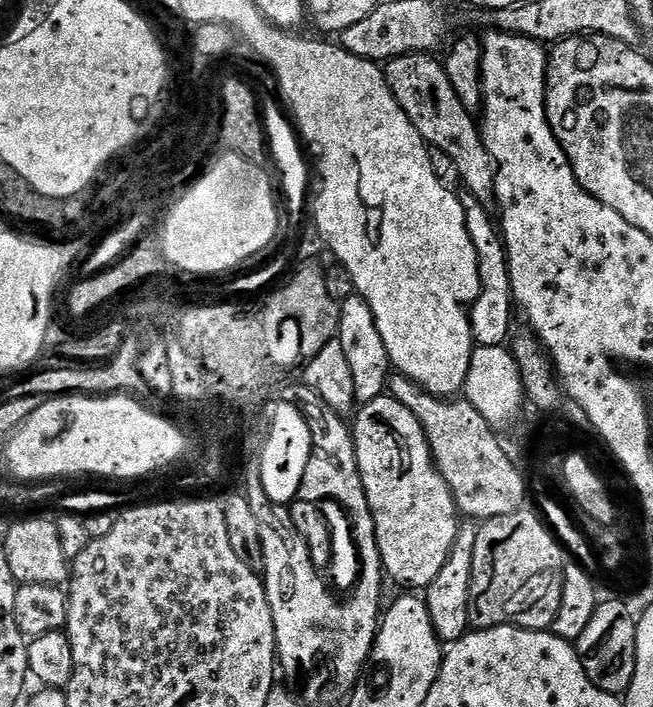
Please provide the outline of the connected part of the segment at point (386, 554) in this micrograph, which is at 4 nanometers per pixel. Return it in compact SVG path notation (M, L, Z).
M390 394L369 400L361 408L364 409L360 413L355 413L356 424L354 420L351 425L352 438L356 441L356 465L374 518L380 563L389 581L397 580L408 590L427 589L428 584L438 578L438 570L446 566L446 558L462 523L456 500L436 468L426 434L410 409Z

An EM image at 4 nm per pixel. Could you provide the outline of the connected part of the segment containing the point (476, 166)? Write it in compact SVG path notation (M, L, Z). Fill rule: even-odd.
M432 54L395 56L383 65L384 77L406 118L418 130L429 148L442 150L454 162L459 183L464 183L467 195L488 202L496 194L496 167L484 146L481 129L472 121L473 113L454 94L450 78L446 78L443 63ZM436 59L436 60L435 60Z

